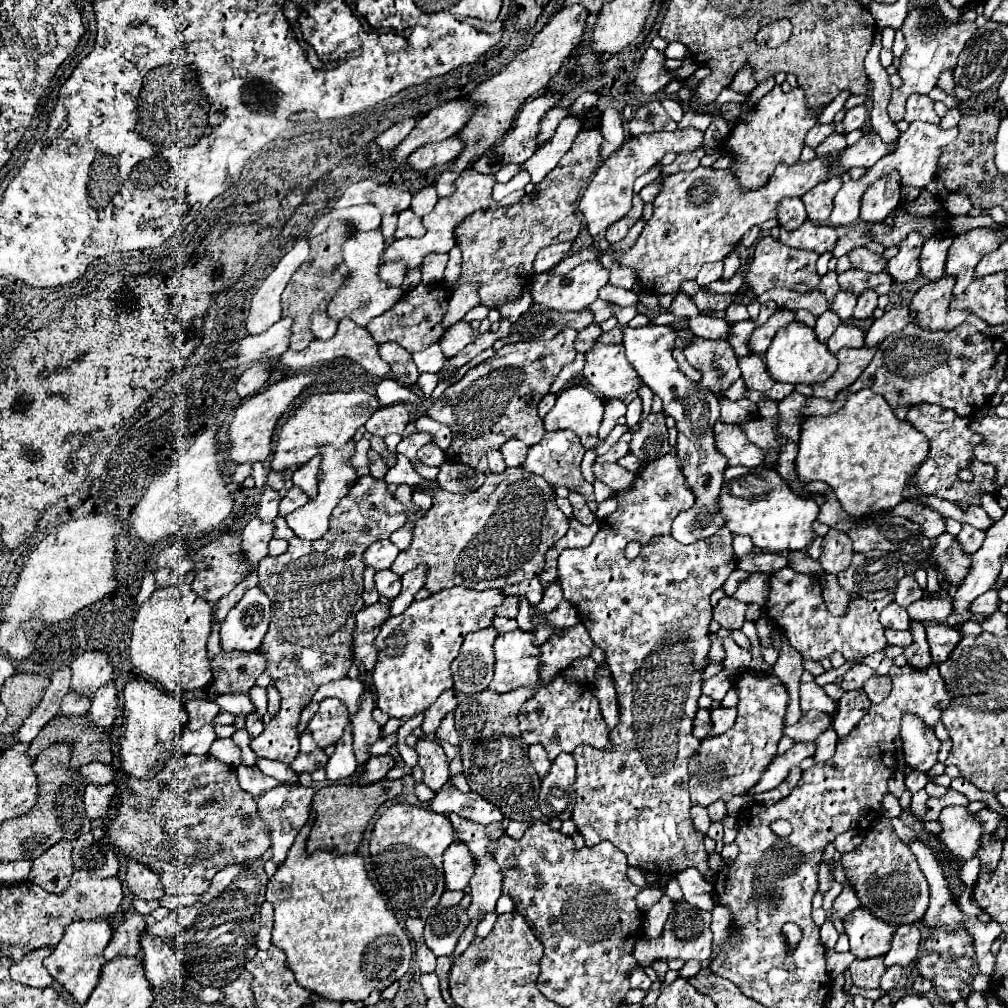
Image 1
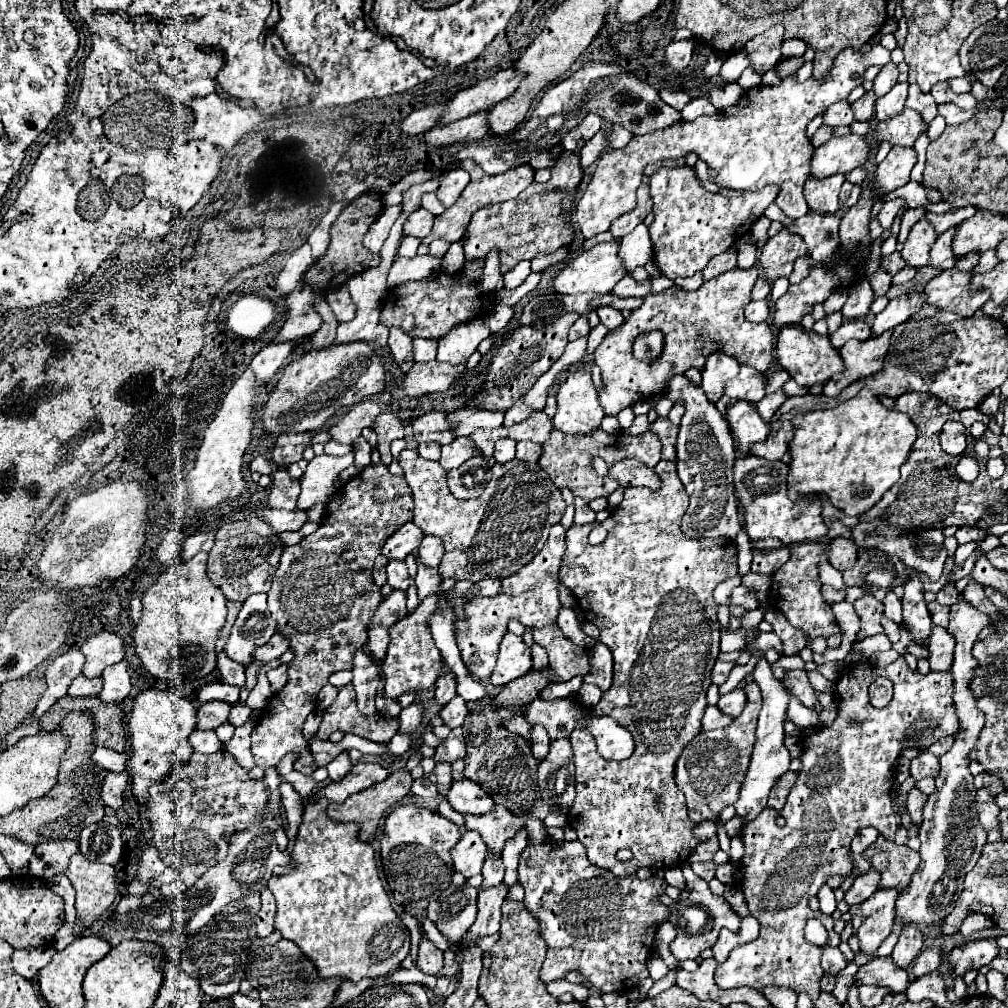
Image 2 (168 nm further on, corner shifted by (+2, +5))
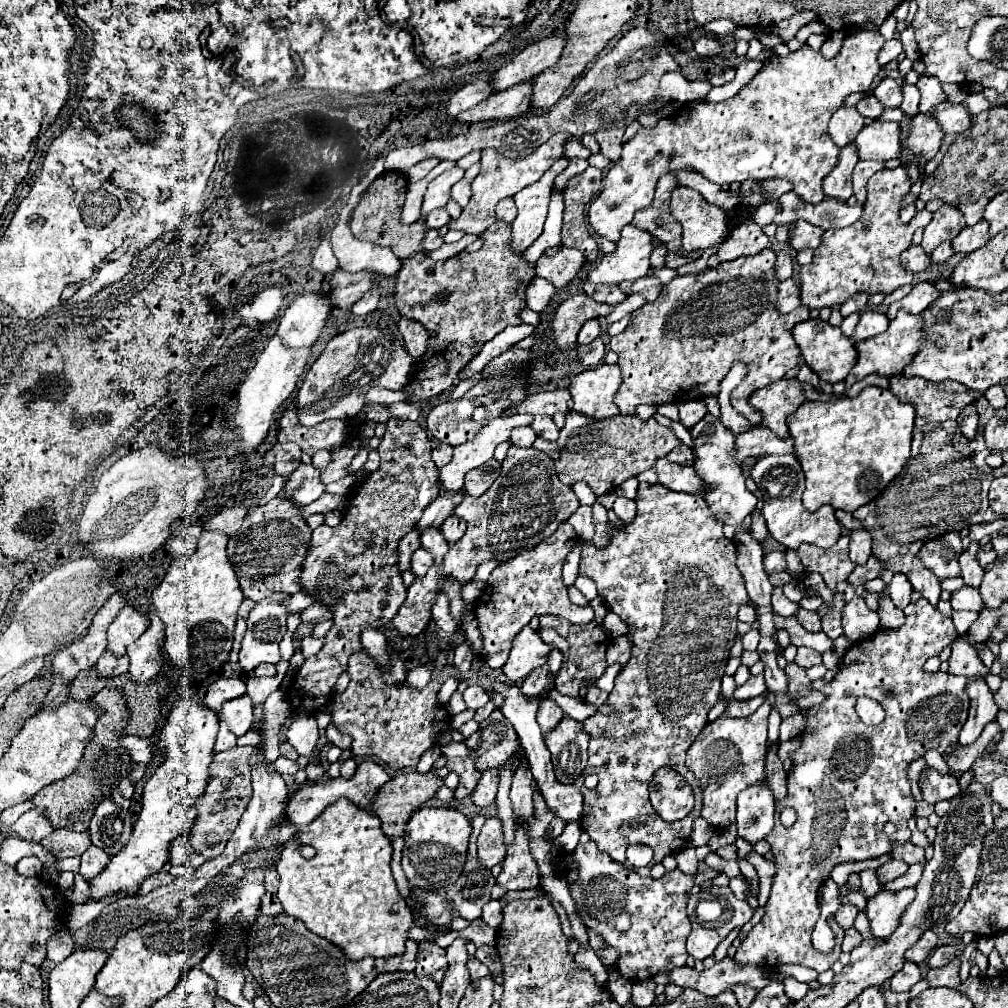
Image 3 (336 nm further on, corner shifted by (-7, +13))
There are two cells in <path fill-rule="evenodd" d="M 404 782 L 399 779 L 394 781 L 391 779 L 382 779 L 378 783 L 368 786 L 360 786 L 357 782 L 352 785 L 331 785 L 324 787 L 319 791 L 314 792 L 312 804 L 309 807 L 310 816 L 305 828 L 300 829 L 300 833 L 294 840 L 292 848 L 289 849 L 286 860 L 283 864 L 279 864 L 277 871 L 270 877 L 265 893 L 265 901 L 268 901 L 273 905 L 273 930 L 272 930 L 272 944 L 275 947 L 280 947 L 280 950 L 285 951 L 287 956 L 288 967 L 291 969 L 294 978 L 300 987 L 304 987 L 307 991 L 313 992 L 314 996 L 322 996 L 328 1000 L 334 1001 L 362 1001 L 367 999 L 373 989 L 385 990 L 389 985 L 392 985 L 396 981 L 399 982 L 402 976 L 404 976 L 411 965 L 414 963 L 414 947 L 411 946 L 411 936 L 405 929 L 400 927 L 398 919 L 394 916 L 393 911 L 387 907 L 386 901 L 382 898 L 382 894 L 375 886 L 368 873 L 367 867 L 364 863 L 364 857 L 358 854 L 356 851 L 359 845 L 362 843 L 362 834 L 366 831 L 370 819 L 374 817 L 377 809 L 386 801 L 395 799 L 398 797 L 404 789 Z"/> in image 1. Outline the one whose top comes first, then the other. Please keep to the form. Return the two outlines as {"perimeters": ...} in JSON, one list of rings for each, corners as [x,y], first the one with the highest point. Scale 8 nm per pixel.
{"perimeters":[[[[382,779],[378,783],[360,786],[331,785],[314,792],[311,806],[317,811],[317,818],[312,824],[307,838],[307,853],[316,850],[332,850],[337,854],[355,853],[362,843],[362,834],[366,831],[370,819],[386,801],[398,797],[404,789],[404,782],[399,779]]],[[[313,806],[309,807],[310,816],[305,828],[300,829],[300,833],[294,840],[292,848],[289,849],[286,860],[283,864],[279,864],[277,871],[270,877],[265,893],[265,901],[268,901],[273,905],[273,930],[272,930],[272,944],[275,947],[280,947],[280,950],[285,951],[287,956],[288,967],[291,969],[294,978],[300,987],[304,987],[307,991],[313,992],[314,996],[322,996],[328,1000],[334,1001],[362,1001],[367,999],[373,989],[385,990],[389,985],[392,985],[396,981],[399,982],[402,976],[404,976],[411,965],[414,963],[414,947],[411,946],[411,936],[405,929],[400,927],[398,919],[394,916],[393,911],[387,907],[386,901],[382,898],[382,894],[375,886],[368,873],[367,867],[364,863],[364,857],[355,853],[337,854],[332,850],[316,850],[312,853],[307,853],[307,838],[308,832],[312,828],[314,820],[317,818],[317,811]]]]}

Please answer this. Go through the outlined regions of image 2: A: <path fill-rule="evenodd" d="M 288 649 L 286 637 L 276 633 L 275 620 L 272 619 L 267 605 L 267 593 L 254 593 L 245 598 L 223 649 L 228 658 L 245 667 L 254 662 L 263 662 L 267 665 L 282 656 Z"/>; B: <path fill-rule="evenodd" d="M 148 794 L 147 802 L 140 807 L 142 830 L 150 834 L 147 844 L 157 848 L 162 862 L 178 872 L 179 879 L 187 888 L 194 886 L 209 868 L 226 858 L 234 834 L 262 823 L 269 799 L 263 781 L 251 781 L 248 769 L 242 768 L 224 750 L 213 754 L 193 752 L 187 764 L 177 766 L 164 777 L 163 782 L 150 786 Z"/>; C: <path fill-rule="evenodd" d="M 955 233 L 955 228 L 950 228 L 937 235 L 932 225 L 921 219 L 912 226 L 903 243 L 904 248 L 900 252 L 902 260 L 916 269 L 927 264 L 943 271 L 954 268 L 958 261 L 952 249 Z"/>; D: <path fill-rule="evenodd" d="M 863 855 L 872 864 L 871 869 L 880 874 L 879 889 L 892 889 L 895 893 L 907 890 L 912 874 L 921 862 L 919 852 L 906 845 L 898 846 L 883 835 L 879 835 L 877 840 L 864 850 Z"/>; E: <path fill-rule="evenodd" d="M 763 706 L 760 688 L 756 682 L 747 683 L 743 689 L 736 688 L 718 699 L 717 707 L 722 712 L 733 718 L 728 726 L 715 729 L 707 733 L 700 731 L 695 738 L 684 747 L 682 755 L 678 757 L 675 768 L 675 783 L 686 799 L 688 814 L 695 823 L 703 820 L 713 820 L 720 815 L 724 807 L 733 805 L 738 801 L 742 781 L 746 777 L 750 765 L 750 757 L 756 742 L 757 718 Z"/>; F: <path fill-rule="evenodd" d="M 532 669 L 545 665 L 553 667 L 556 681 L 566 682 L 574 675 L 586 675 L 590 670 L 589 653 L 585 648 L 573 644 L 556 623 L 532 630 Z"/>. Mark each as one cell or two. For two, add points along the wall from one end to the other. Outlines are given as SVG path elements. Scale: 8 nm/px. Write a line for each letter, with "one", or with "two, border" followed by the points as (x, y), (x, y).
A: two, border (275, 633), (252, 651), (251, 662)
B: one
C: two, border (937, 235), (928, 252), (929, 263)
D: one
E: two, border (743, 689), (746, 698), (745, 703), (734, 719)
F: two, border (533, 642), (536, 641), (546, 652), (549, 664)

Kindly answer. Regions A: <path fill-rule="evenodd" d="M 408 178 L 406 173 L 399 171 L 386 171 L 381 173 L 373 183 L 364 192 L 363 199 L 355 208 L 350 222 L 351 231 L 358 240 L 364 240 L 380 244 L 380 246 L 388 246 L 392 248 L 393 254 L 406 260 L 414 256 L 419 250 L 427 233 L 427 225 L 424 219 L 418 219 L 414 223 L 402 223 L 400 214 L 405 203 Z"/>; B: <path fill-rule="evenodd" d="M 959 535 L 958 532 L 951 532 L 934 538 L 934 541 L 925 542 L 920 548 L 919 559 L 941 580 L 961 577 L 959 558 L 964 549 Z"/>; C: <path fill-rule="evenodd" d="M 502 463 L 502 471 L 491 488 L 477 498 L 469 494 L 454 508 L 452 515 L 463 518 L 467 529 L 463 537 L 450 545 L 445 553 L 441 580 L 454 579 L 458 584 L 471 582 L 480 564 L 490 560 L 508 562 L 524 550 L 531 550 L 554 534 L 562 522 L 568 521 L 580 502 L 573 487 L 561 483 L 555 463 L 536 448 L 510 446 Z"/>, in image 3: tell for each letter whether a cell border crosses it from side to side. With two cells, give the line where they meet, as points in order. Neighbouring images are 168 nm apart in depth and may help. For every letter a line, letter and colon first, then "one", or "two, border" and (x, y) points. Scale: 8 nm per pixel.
A: one
B: one
C: one

